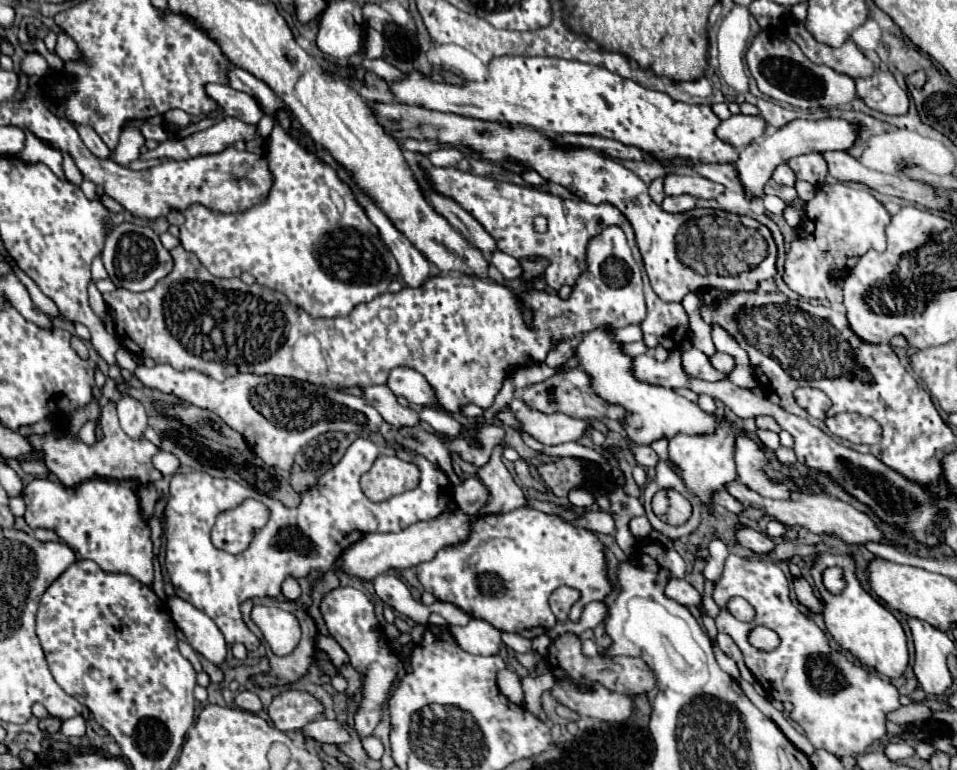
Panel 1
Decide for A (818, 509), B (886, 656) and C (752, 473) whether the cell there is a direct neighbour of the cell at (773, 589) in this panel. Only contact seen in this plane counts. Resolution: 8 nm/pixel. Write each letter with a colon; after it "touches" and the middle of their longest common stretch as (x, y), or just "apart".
A: apart
B: touches (846, 653)
C: apart

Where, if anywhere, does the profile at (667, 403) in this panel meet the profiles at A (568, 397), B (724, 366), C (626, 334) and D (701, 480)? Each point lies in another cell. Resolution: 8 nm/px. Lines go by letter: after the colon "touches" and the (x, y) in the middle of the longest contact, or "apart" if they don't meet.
A: touches (602, 396)
B: apart
C: touches (613, 337)
D: touches (697, 433)

